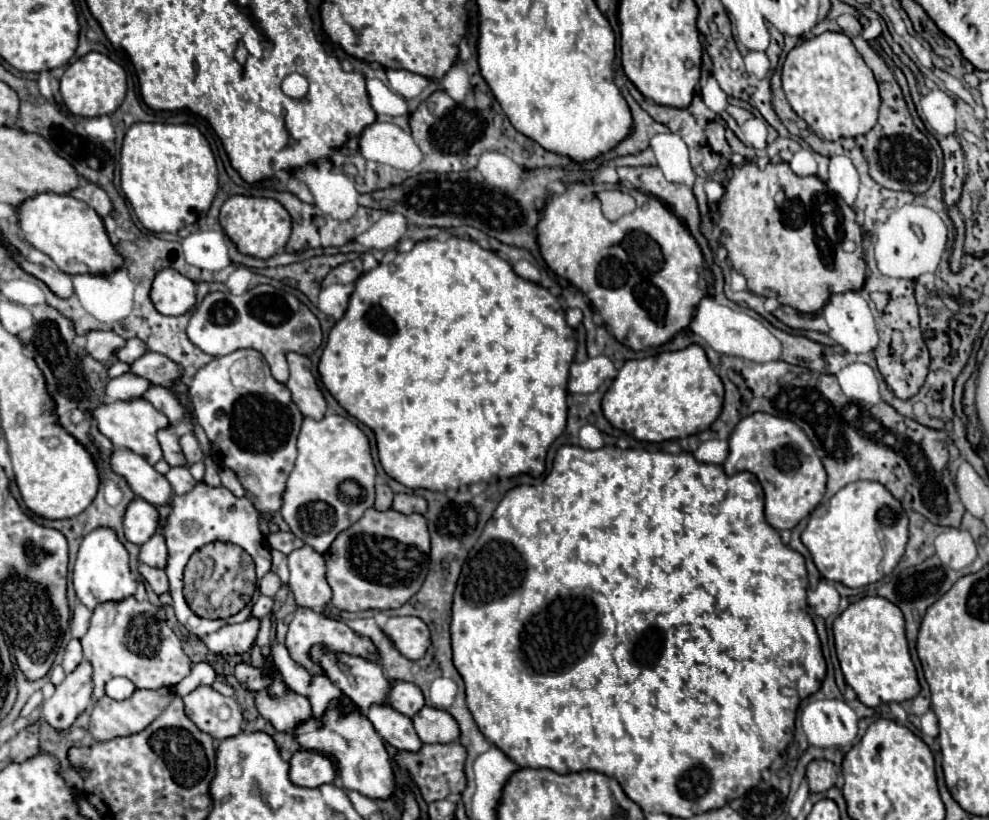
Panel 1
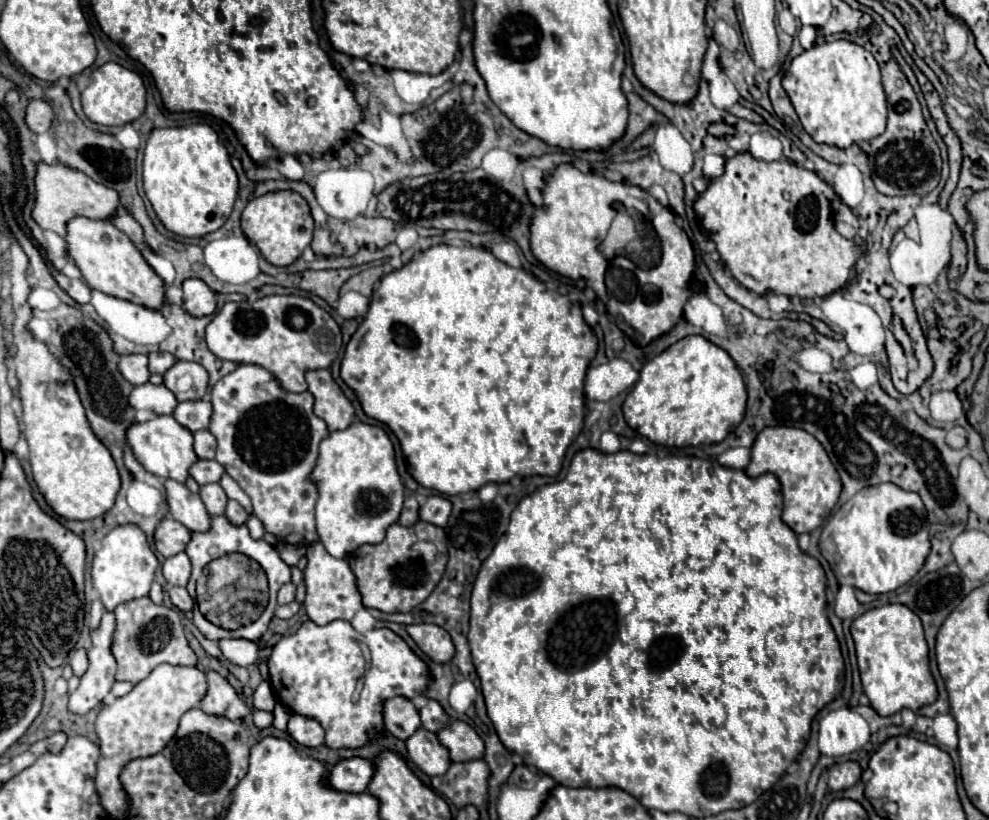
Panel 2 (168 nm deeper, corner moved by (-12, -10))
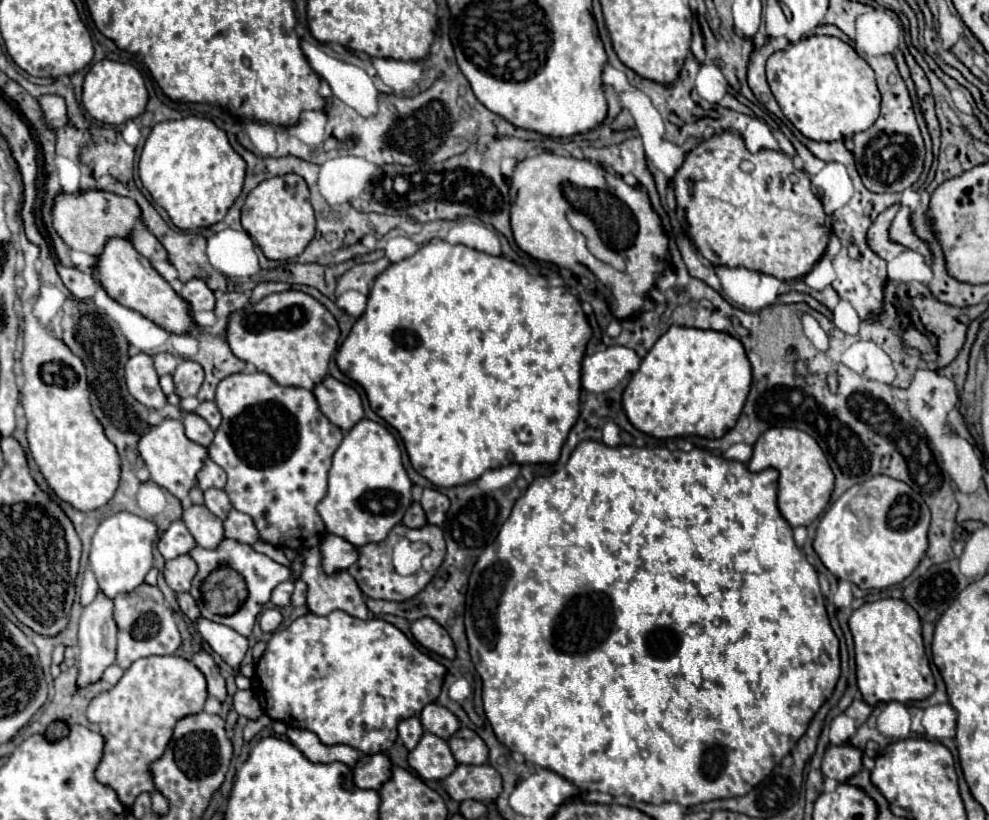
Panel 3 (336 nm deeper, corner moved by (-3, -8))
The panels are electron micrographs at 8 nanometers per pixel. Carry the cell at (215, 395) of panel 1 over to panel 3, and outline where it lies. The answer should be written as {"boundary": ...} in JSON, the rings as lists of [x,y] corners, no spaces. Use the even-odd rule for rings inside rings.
{"boundary":[[[262,372],[230,374],[218,384],[214,402],[222,414],[222,424],[216,428],[214,442],[208,446],[208,458],[228,476],[224,490],[232,506],[254,520],[260,538],[268,544],[292,550],[308,550],[320,544],[326,530],[316,514],[316,502],[324,498],[332,450],[340,444],[342,430],[336,430],[336,426],[324,418],[310,390],[284,388]]]}

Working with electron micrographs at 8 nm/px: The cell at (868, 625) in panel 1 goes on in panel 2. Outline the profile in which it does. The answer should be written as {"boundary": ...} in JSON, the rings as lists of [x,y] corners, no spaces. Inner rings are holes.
{"boundary":[[[885,604],[861,614],[851,624],[857,648],[861,682],[871,706],[881,716],[891,716],[903,708],[919,710],[937,700],[937,684],[929,670],[929,648],[919,616],[903,604]]]}

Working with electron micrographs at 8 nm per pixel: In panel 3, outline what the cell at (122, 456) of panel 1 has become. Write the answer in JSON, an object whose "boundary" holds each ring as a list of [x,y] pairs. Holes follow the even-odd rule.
{"boundary":[[[192,502],[190,506],[182,506],[182,522],[190,530],[198,546],[212,548],[216,546],[216,542],[220,542],[220,538],[224,538],[222,520],[216,518],[206,506]]]}

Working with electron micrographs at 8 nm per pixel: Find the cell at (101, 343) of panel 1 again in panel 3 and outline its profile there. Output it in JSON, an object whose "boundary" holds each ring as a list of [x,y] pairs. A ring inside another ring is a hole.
{"boundary":[[[148,354],[130,356],[124,368],[126,386],[130,394],[146,406],[160,410],[166,404],[166,396],[158,386],[158,374],[152,366],[152,358]]]}

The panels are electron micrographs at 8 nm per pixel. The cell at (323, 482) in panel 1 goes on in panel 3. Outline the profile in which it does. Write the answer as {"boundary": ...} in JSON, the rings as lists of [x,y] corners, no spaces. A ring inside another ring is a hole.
{"boundary":[[[364,418],[344,434],[344,440],[336,448],[328,472],[328,494],[318,502],[316,512],[328,534],[340,536],[360,548],[370,542],[382,542],[400,522],[404,510],[412,504],[410,488],[412,482],[402,466],[396,438],[382,424]]]}

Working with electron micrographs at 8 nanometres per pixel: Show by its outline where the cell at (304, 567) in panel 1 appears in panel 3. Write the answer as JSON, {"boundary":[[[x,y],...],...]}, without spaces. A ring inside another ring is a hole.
{"boundary":[[[320,546],[308,548],[302,552],[304,562],[302,562],[302,580],[308,586],[306,592],[306,606],[312,614],[316,616],[326,616],[334,610],[342,610],[354,618],[368,618],[368,608],[364,602],[364,594],[360,594],[360,588],[356,586],[356,580],[346,572],[346,570],[338,570],[336,574],[326,574],[322,568],[322,552]]]}

